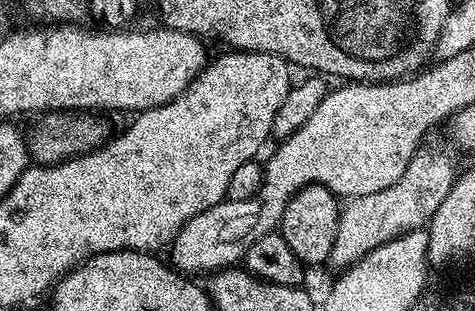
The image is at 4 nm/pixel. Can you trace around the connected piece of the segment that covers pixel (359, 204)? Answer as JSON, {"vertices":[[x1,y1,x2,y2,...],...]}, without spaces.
{"vertices":[[429,144,422,145,411,160,407,172,403,172,403,176,399,176,391,188,383,188,383,192,371,192,371,196,350,198,341,206,339,228,335,232,335,244,329,253,328,265,334,266,337,272,347,270,360,258,367,256,367,252,391,239,428,227,439,204,443,204,443,199,447,192,451,192,458,177,459,169,447,151]]}

